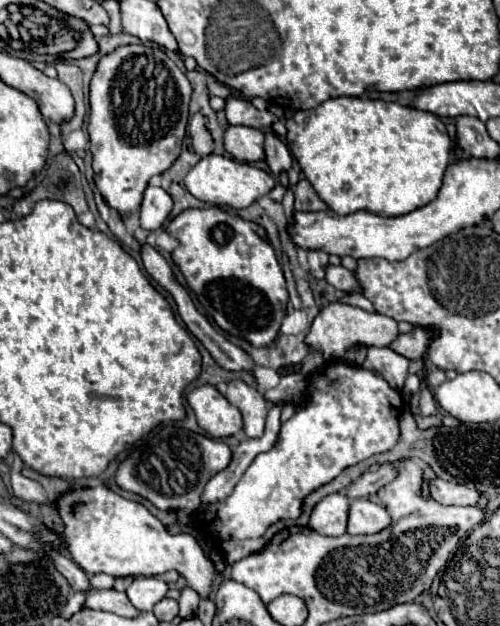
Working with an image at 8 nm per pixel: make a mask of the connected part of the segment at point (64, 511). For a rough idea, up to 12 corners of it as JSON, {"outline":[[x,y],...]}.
{"outline":[[106,485],[66,491],[58,537],[86,575],[174,569],[200,597],[216,573],[170,535]]}

